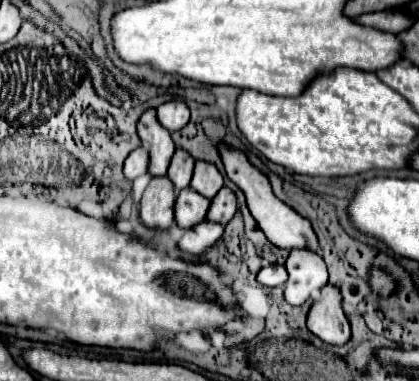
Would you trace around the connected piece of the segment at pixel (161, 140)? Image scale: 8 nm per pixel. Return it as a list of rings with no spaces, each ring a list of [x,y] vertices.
[[[149,108],[141,114],[137,122],[137,134],[143,140],[143,144],[149,148],[149,174],[151,176],[165,176],[171,156],[175,152],[175,144],[171,140],[171,134],[157,122],[155,108]]]

